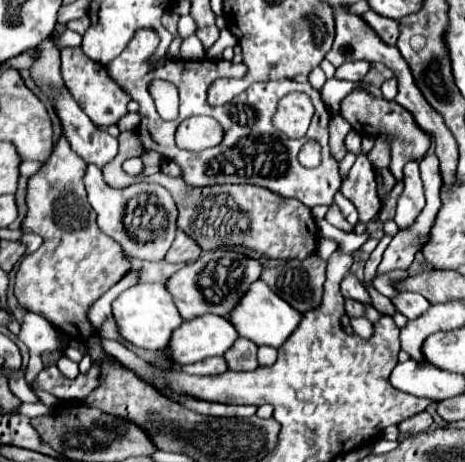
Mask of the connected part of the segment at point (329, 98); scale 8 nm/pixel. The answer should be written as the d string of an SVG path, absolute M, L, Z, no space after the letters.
M333 77L326 80L321 91L321 98L332 115L338 114L341 101L358 87L366 89L375 97L383 97L380 89L372 84L365 83L363 81L342 81Z

